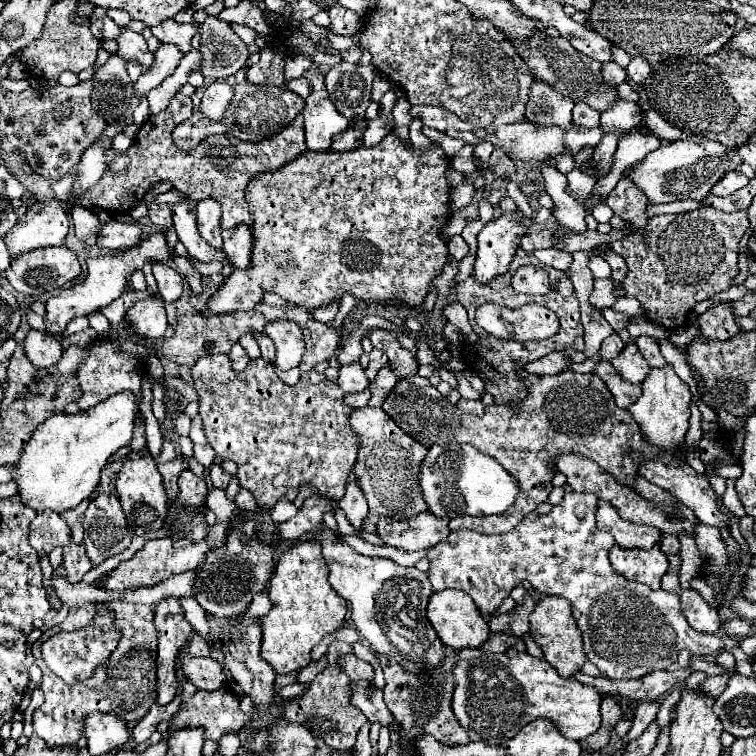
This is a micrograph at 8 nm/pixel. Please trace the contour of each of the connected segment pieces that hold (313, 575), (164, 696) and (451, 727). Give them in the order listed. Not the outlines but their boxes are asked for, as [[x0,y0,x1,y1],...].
[[261,541,347,675],[155,597,193,705],[377,649,469,745]]

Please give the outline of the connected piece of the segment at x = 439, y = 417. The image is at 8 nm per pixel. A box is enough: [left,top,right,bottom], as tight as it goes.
[381,363,663,533]

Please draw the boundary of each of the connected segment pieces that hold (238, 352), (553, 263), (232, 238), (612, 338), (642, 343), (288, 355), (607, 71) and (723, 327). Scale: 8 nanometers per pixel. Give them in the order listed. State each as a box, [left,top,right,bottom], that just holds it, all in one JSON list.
[[229,345,249,373],[535,249,571,271],[221,223,253,269],[599,333,625,359],[637,337,667,367],[267,323,305,371],[601,61,627,87],[697,303,739,341]]

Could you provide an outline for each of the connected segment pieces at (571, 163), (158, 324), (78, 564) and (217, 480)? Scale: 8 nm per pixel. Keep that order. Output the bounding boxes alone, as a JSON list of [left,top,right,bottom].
[[555,155,575,173],[125,299,167,335],[63,543,91,583],[209,465,231,489]]

